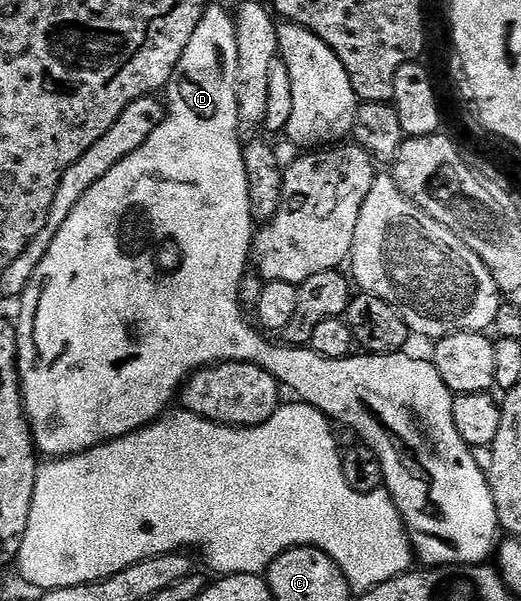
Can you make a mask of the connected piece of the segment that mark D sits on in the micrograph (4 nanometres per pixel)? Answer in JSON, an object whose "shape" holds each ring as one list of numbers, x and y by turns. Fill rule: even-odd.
{"shape":[[206,18,199,22,199,26,195,30,195,34,191,38,191,42,187,42,187,50,183,50,183,58,177,63,177,69,173,72,173,78,167,85,167,93,169,92,169,104,167,100,167,111,164,120,159,127,151,134,151,138,147,138,147,142,143,142,143,146,139,150,135,150,131,154,127,154,127,158,123,158,123,162,119,162,107,170,107,174,103,174,103,178,99,182,95,182,95,186,91,186,87,190,87,194,83,194,83,198,75,201,71,214,67,218,67,222,63,222,63,226,59,230,59,234,55,234,55,238,51,242,51,246,47,250,47,254,43,254,43,262,39,262,39,266,35,270,35,274,29,283,29,292,41,292,37,296,37,309,33,312,33,328,29,324,23,322,17,324,17,366,21,373,21,399,25,402,25,414,29,418,29,427,33,429,33,442,37,445,37,451,45,458,60,458,62,456,74,456,76,452,85,452,88,448,94,448,105,443,106,440,117,440,120,436,125,436,129,432,137,432,140,428,145,428,148,424,152,424,154,420,162,415,163,410,169,403,174,403,175,397,178,395,179,389,184,385,185,381,198,372,201,368,207,368,211,364,229,364,235,362,243,362,244,364,258,364,263,370,267,370,277,379,278,385,282,389,294,392,298,401,307,403,312,408,317,408,322,414,328,416,330,421,336,422,338,425,355,430,361,436,362,441,373,451,379,458,379,462,383,466,383,478,385,479,383,488,388,492,389,497,393,500,401,520,405,523,406,529,411,536,411,547,418,561,422,560,425,566,456,566,459,564,484,564,494,555,495,549,499,544,499,525,497,522,497,511,495,510,495,500,491,494,491,486,489,485,489,477,486,469,476,460,474,453,469,445,463,442,463,438,459,434,459,430,455,426,455,418,453,417,453,398,454,393,449,391,448,386,443,382,443,378,439,378,439,370,428,359,416,360,413,356,405,356,404,351,390,352,388,356,375,356,372,354,350,354,344,356,342,360,335,358,323,358,318,352,313,351,308,346,286,346,284,343,272,344,252,323,251,325,245,321,246,313,243,311,240,288,241,280,245,277,245,273,251,264,251,253,253,251,253,237,255,235,255,225,251,218,251,202,249,201,249,187,247,186,247,170,245,169,245,153,243,151,243,140,237,137,237,132,241,128,241,119,239,118,239,110,237,109,237,59,239,58,239,50,237,49,237,39,235,38,235,30,225,21,212,20]]}

